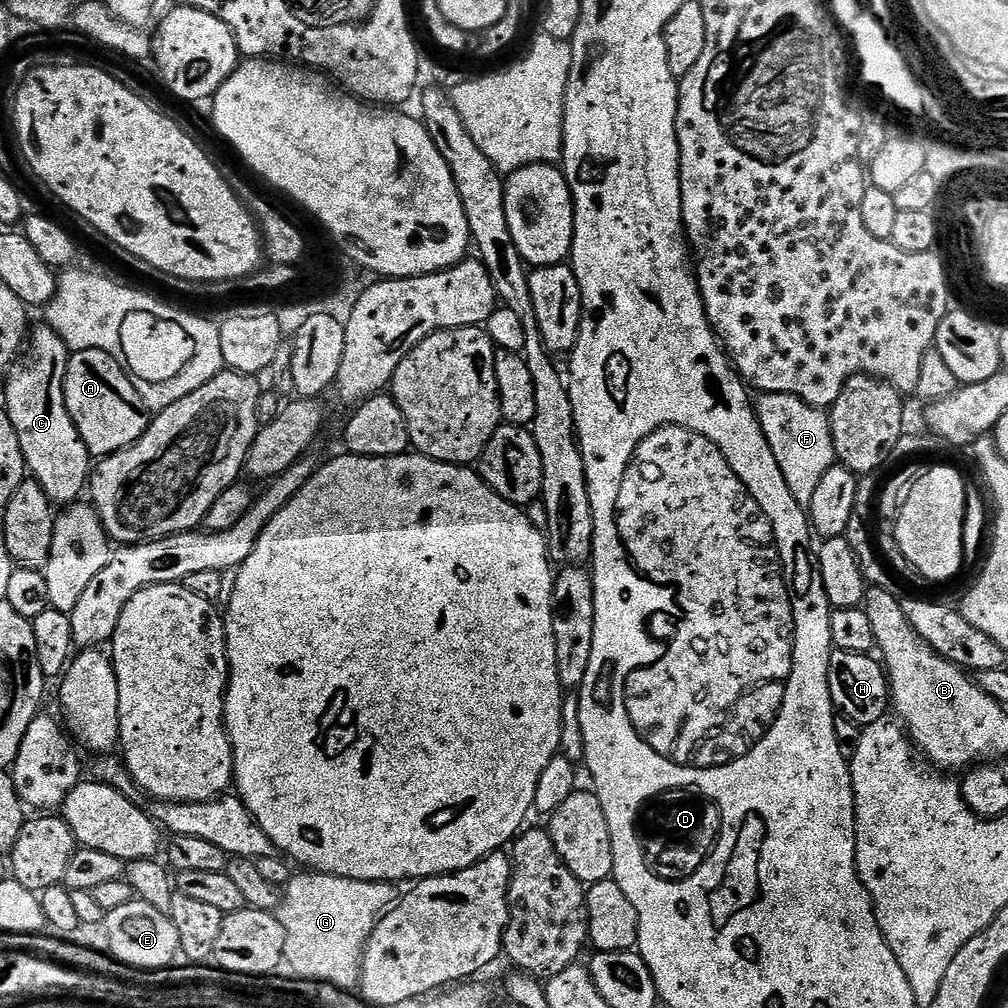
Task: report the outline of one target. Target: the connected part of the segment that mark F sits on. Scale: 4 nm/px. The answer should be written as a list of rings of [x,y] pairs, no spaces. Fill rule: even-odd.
[[[765,392],[759,399],[754,407],[766,434],[766,442],[770,442],[770,450],[782,470],[782,478],[786,478],[786,486],[790,486],[790,494],[794,494],[796,501],[806,506],[814,498],[814,490],[818,490],[822,474],[837,463],[831,419],[821,409],[790,394]]]

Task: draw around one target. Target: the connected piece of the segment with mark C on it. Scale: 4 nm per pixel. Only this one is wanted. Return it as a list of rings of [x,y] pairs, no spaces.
[[[33,327],[26,341],[26,355],[12,365],[12,371],[6,377],[8,385],[4,388],[3,407],[8,409],[10,422],[14,422],[14,430],[18,434],[18,442],[22,446],[22,454],[27,471],[39,480],[44,493],[56,506],[71,506],[85,495],[90,484],[90,457],[88,447],[82,442],[70,414],[66,410],[64,397],[64,379],[68,369],[70,349],[68,344],[52,328]]]

